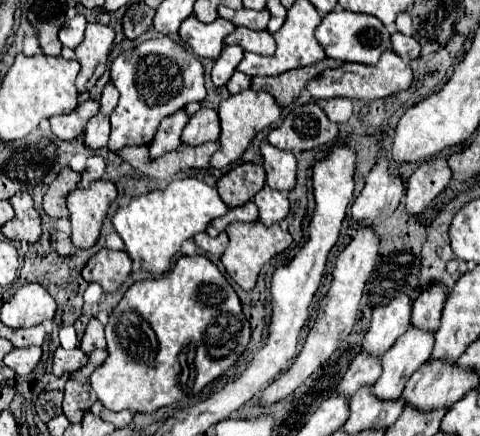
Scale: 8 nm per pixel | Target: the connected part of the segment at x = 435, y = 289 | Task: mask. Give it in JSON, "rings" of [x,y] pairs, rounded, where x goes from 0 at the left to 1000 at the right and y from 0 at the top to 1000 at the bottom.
{"rings":[[[896,647],[892,661],[858,697],[858,743],[879,757],[913,757],[921,702],[938,661],[925,647]]]}

